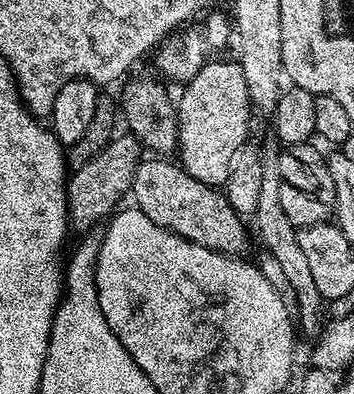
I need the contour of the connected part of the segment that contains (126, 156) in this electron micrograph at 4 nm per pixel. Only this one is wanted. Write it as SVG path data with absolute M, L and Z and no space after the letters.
M121 135L111 139L103 151L96 153L96 157L88 161L88 165L76 169L69 176L66 185L66 204L70 210L70 225L75 232L89 232L103 221L109 220L119 206L117 203L131 194L137 167L144 159L144 148L133 135Z

